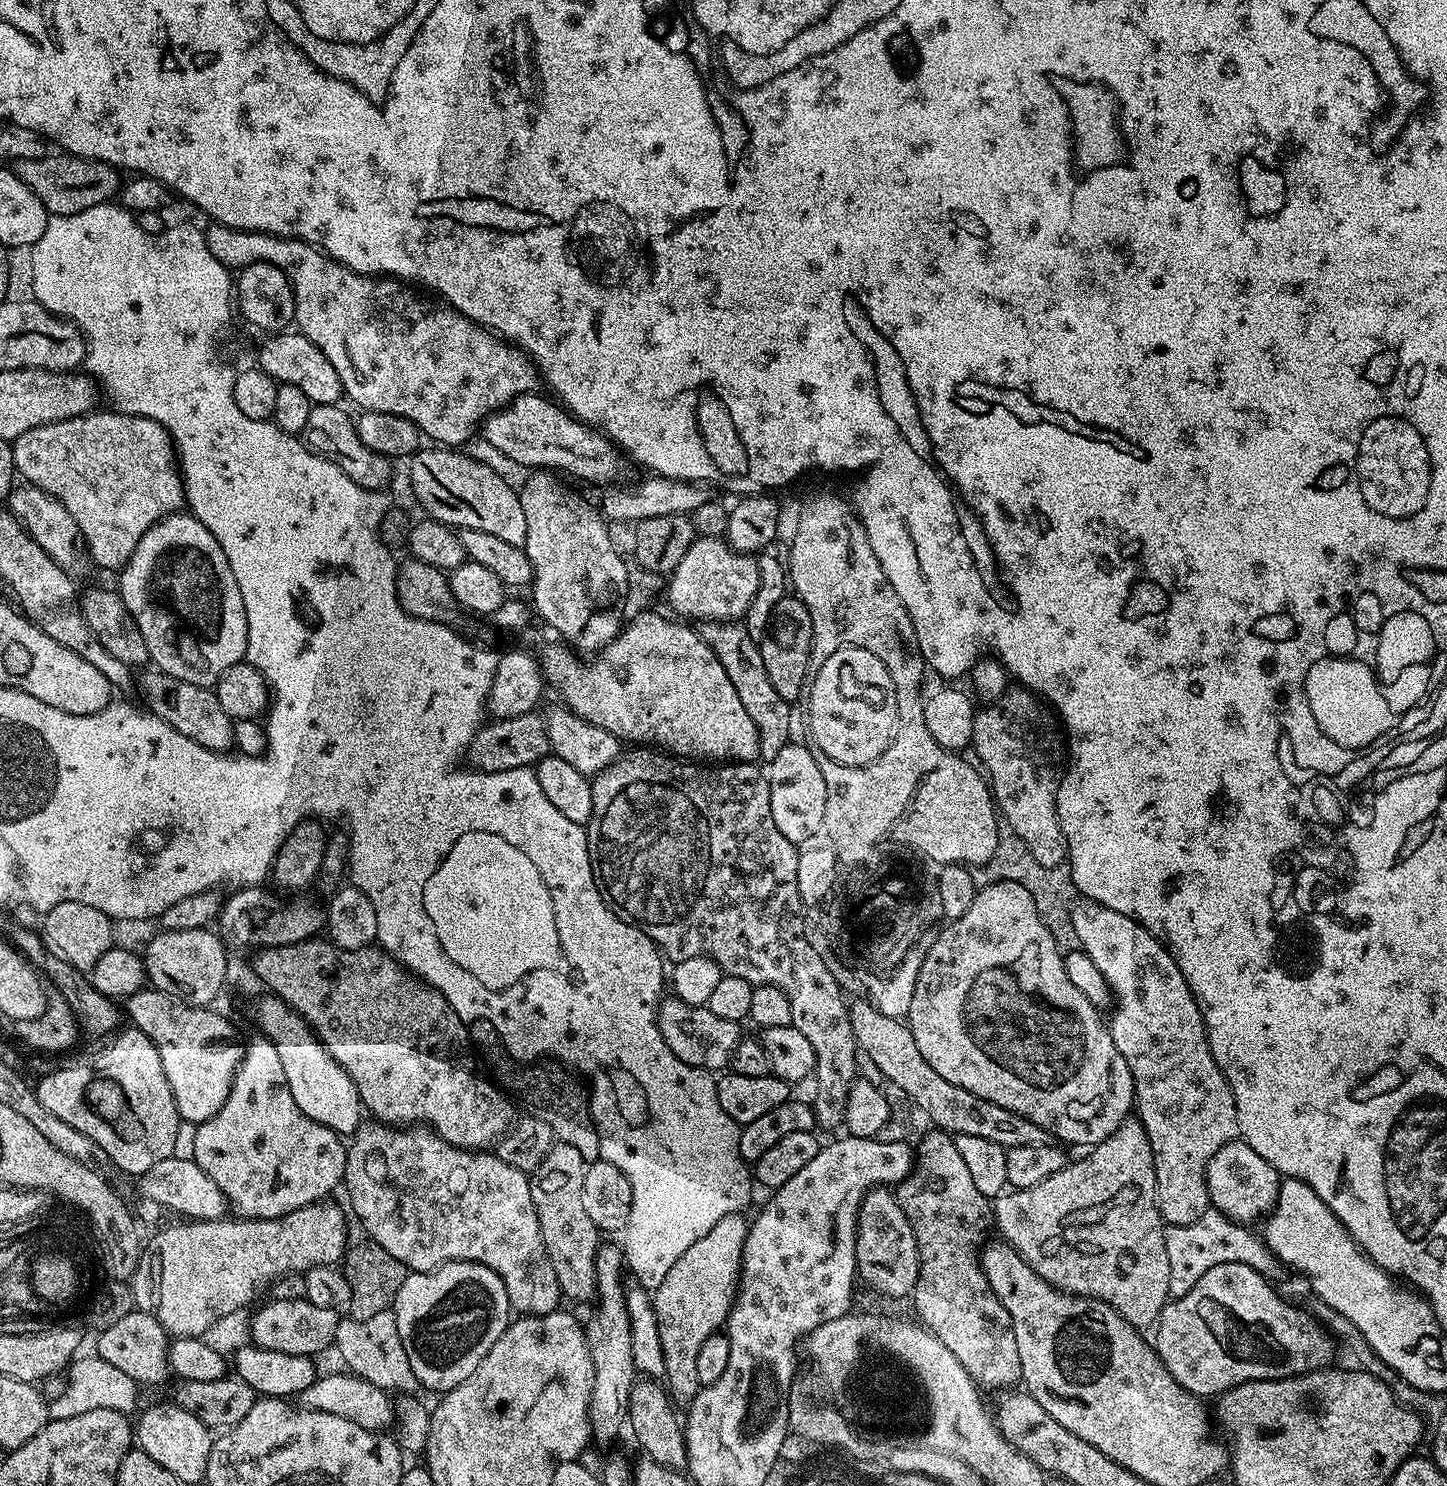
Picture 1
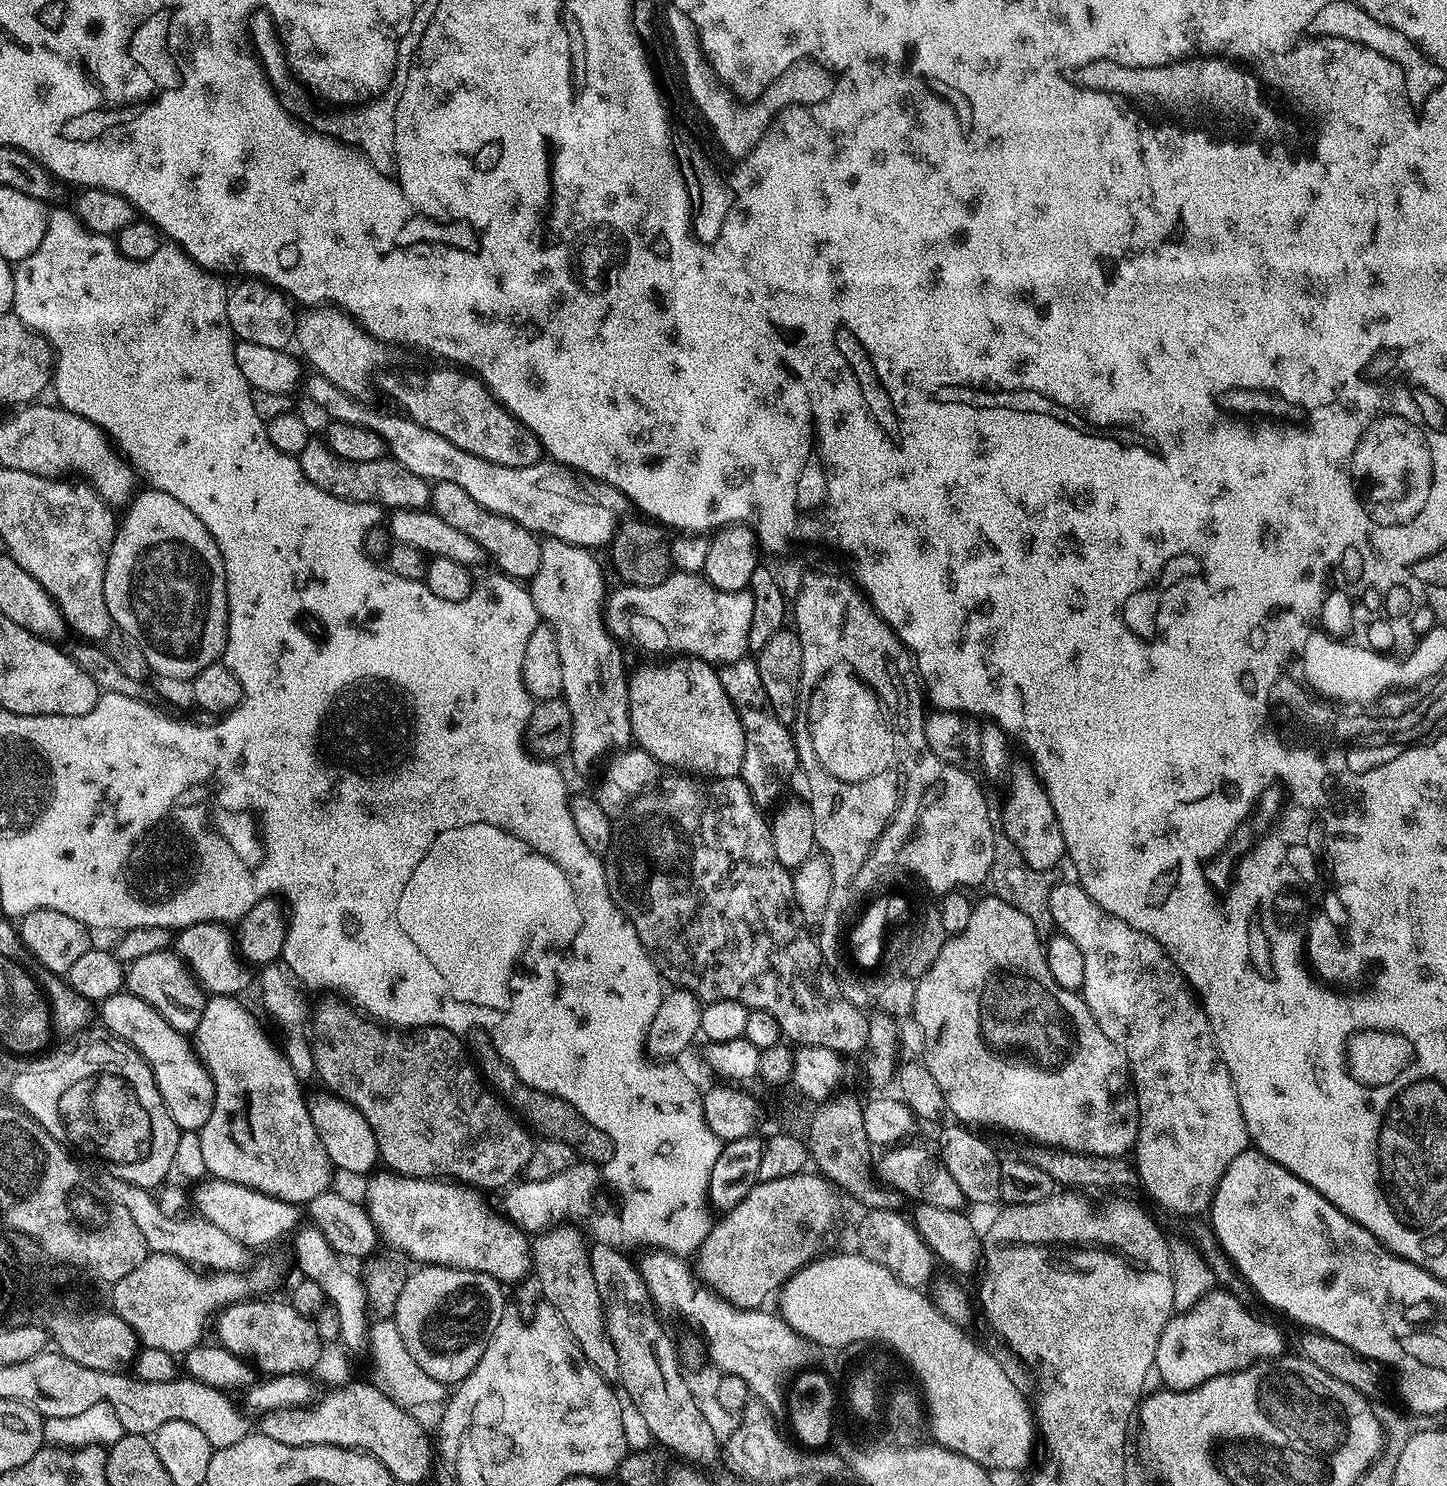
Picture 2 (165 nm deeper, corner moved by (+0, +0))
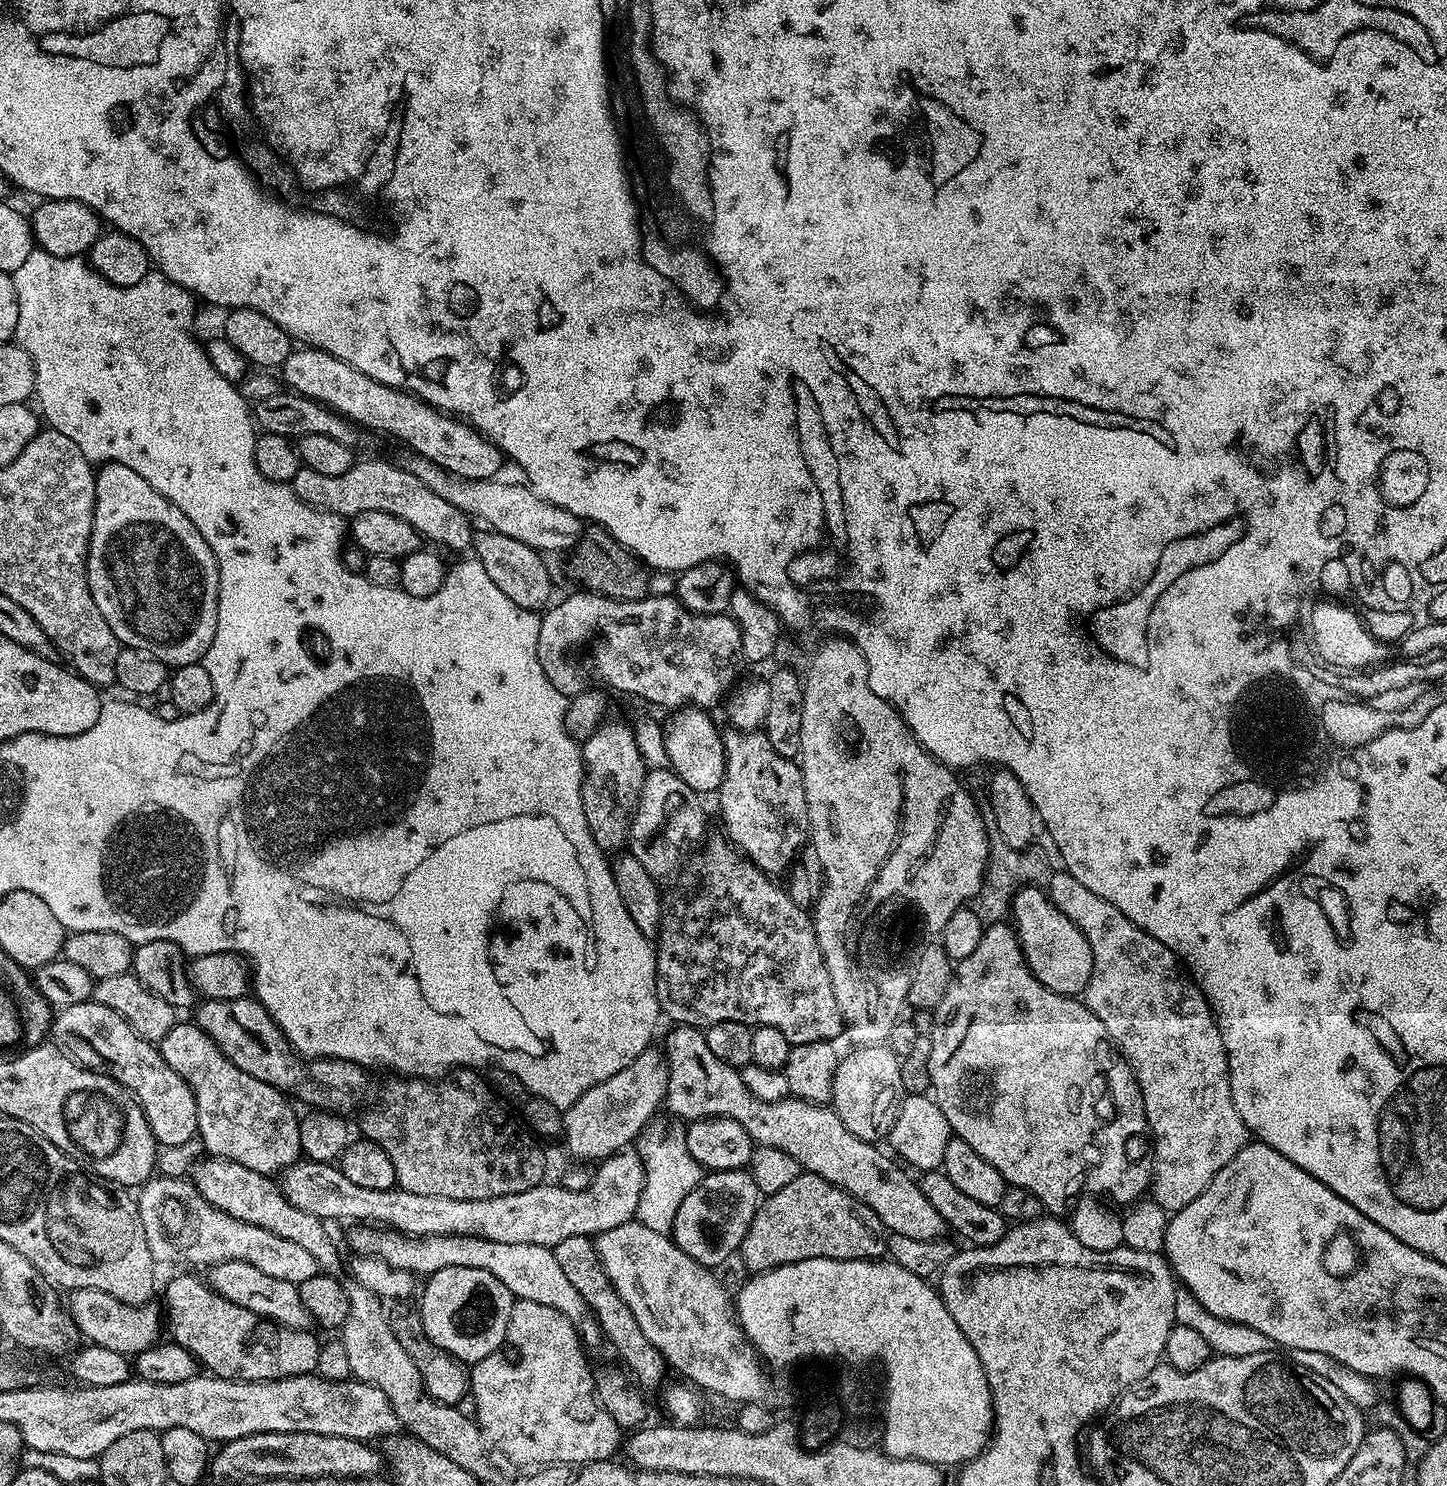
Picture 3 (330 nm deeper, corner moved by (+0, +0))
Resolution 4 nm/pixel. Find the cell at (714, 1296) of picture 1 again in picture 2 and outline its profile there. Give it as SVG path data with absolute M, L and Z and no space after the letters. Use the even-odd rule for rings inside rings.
M816 1170L790 1174L790 1178L760 1180L738 1206L713 1223L698 1253L699 1275L736 1308L763 1309L768 1304L767 1300L771 1296L773 1299L798 1269L817 1259L827 1249L824 1247L835 1238L840 1219L844 1216L844 1204L840 1199L840 1189Z

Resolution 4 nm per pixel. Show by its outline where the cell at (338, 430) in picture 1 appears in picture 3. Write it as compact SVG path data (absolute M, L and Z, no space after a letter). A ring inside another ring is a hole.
M357 459L352 468L346 470L346 474L318 474L318 470L301 466L298 474L294 474L290 487L302 502L336 516L351 518L366 510L382 510L382 514L394 514L394 518L402 518L402 522L414 526L414 530L425 541L433 540L441 544L436 545L441 549L453 548L460 552L463 548L471 549L474 544L473 521L468 514L446 502L441 495L434 494L407 467L399 468L388 460Z

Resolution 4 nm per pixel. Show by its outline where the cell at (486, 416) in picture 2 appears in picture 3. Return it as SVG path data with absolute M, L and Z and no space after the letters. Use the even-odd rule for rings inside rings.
M297 347L282 366L282 380L299 396L325 404L361 429L385 432L409 444L419 459L429 460L462 479L491 480L501 475L500 467L506 464L500 448L491 444L471 424L430 407L410 392L391 388L362 374L362 370L354 370L354 366L342 362L342 358L334 358L334 354L326 354L321 348Z

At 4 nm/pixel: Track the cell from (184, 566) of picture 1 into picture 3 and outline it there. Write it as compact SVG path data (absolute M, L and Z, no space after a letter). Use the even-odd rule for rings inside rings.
M101 464L104 465L96 472L96 501L87 559L88 585L94 606L102 610L102 618L106 618L123 647L150 650L154 658L173 669L199 664L206 650L210 650L218 626L220 575L216 555L194 522L190 522L172 500L158 494L142 474L130 470L125 464Z

